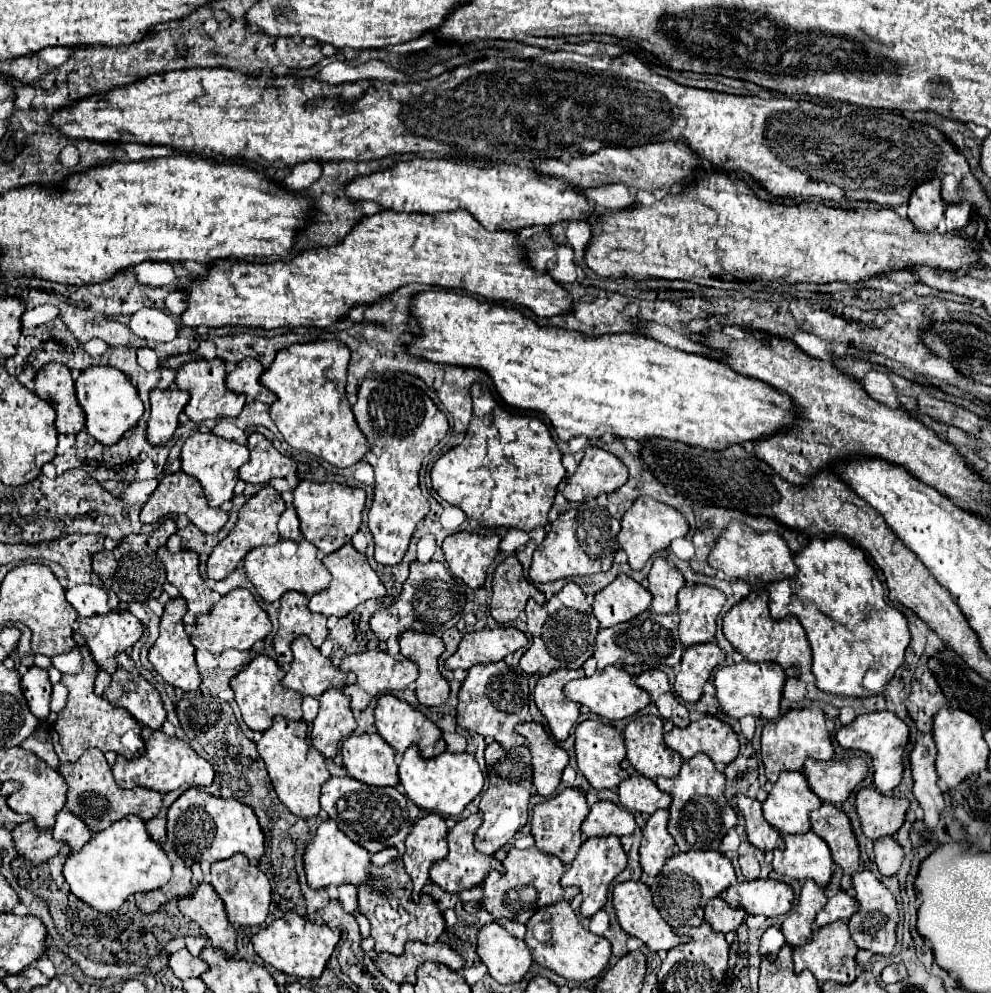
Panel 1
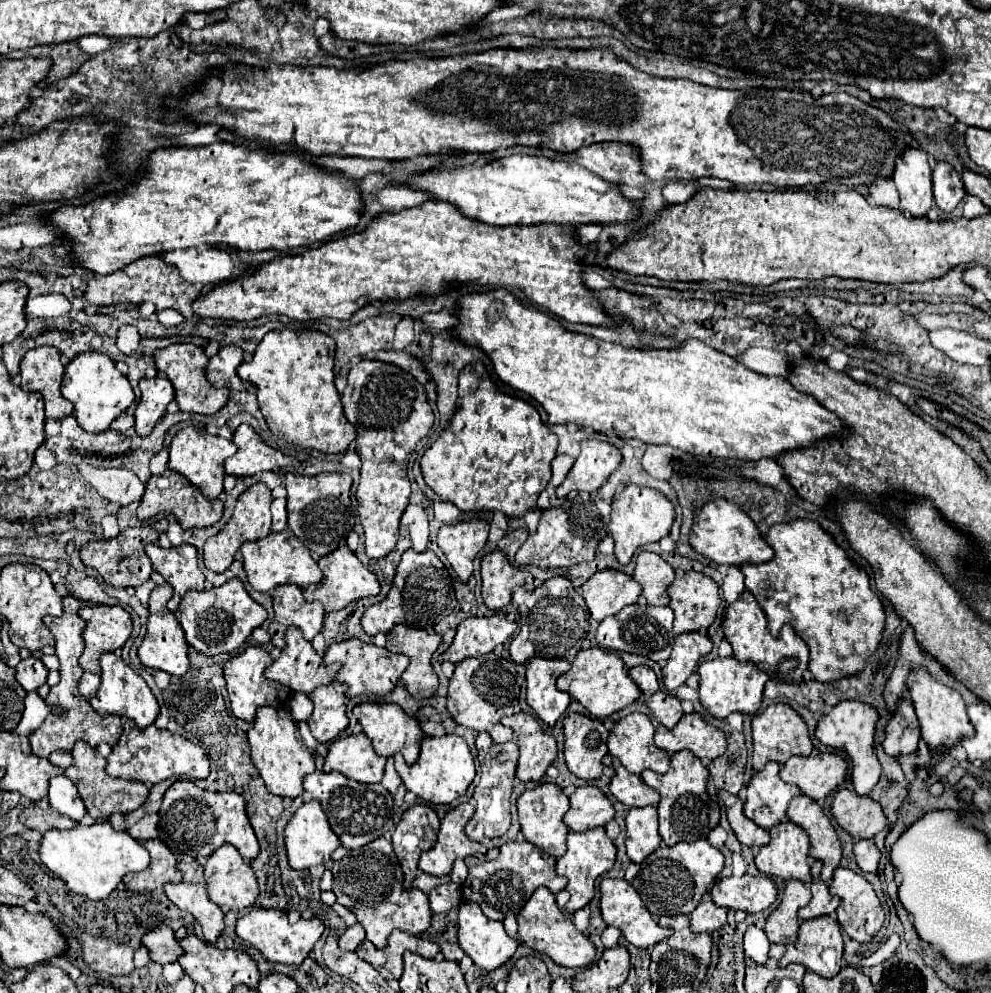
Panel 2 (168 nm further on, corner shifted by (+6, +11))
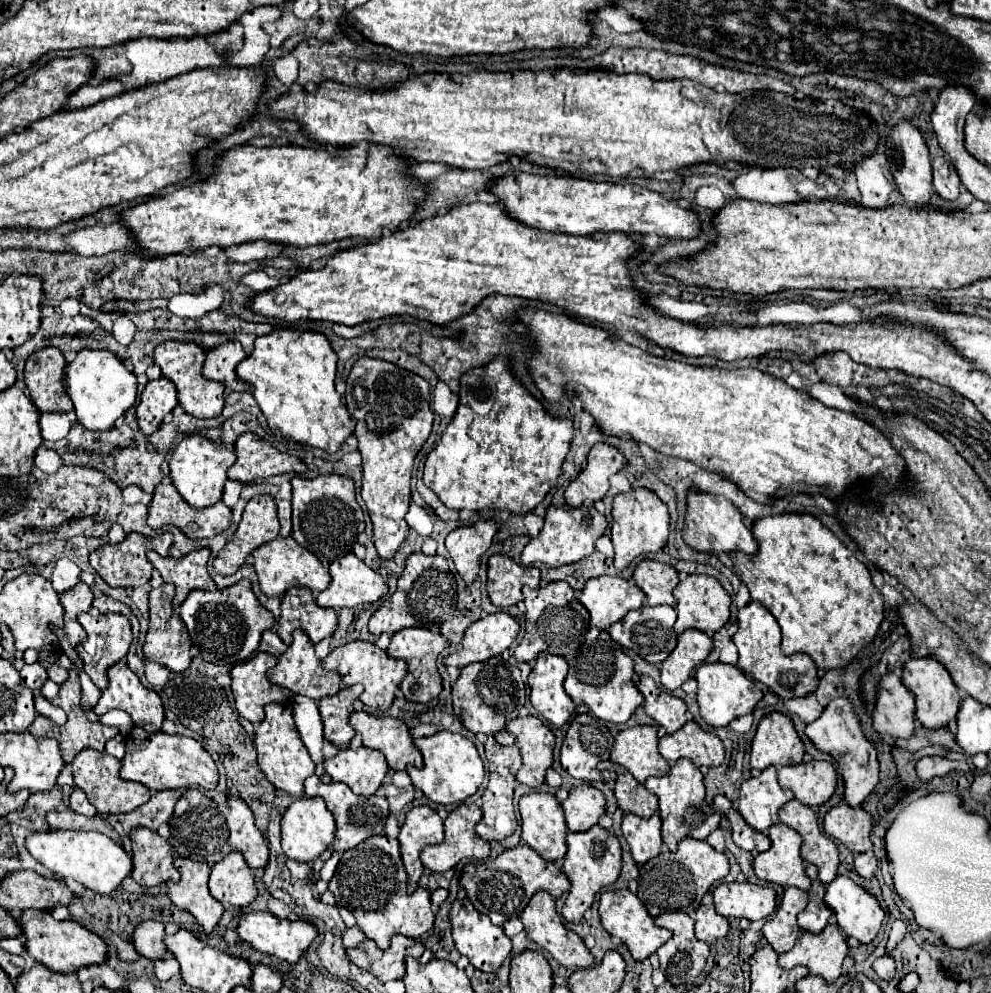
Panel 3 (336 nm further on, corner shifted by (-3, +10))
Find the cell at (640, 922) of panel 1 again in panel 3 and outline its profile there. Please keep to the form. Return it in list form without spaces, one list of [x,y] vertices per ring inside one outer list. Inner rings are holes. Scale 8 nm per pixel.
[[[619,889],[619,891],[605,891],[599,899],[599,917],[601,917],[601,925],[603,929],[613,935],[619,937],[627,949],[631,951],[633,959],[647,959],[649,955],[653,955],[669,937],[671,931],[657,927],[653,923],[653,919],[649,917],[645,905],[627,889]]]

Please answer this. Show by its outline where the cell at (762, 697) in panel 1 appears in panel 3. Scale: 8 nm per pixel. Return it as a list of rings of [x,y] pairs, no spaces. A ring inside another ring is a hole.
[[[721,661],[717,663],[703,663],[695,671],[695,681],[697,681],[697,705],[699,705],[699,715],[703,717],[705,723],[713,727],[725,727],[733,719],[753,713],[753,707],[761,701],[763,693],[757,687],[757,683],[741,673],[735,665],[725,665]]]

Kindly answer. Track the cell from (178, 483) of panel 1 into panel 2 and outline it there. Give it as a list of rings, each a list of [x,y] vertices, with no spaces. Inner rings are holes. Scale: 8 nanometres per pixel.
[[[166,470],[164,474],[152,476],[148,480],[146,492],[138,506],[138,518],[148,520],[156,516],[158,512],[172,512],[182,524],[182,528],[204,528],[204,526],[212,526],[214,522],[218,522],[222,518],[222,510],[224,510],[224,504],[218,498],[216,500],[204,498],[196,486],[186,482],[182,474],[176,474],[174,470]]]

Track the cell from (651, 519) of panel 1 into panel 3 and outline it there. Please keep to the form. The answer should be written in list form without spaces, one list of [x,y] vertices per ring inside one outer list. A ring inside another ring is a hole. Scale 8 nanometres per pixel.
[[[631,489],[629,493],[619,493],[613,499],[613,523],[611,523],[611,541],[615,547],[615,569],[625,569],[639,555],[661,551],[669,537],[669,513],[667,505],[659,497],[645,489]]]

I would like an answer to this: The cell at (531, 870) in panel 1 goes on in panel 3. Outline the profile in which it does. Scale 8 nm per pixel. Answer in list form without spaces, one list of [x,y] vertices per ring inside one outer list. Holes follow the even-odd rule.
[[[517,845],[513,849],[505,849],[495,861],[479,861],[467,863],[463,867],[463,875],[459,885],[465,889],[469,901],[477,911],[487,915],[493,925],[503,925],[509,919],[515,919],[523,913],[525,905],[537,891],[547,891],[553,897],[569,891],[569,879],[555,867],[555,863],[541,859],[531,847]]]

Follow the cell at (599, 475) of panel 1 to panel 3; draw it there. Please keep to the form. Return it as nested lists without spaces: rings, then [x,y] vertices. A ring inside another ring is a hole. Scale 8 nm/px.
[[[597,443],[591,447],[587,457],[587,467],[569,483],[565,489],[565,501],[569,507],[579,507],[585,503],[595,503],[609,491],[609,477],[627,465],[627,459],[619,449]]]

